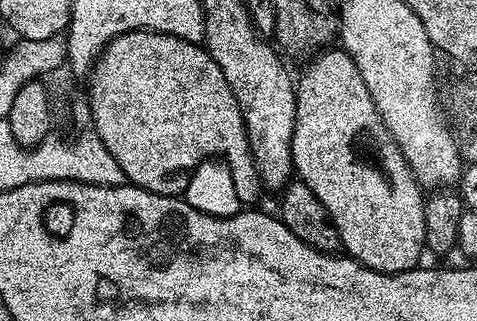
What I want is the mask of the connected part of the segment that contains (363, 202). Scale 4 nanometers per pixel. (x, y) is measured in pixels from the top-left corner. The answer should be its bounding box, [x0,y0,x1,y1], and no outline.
[291,50,425,272]

